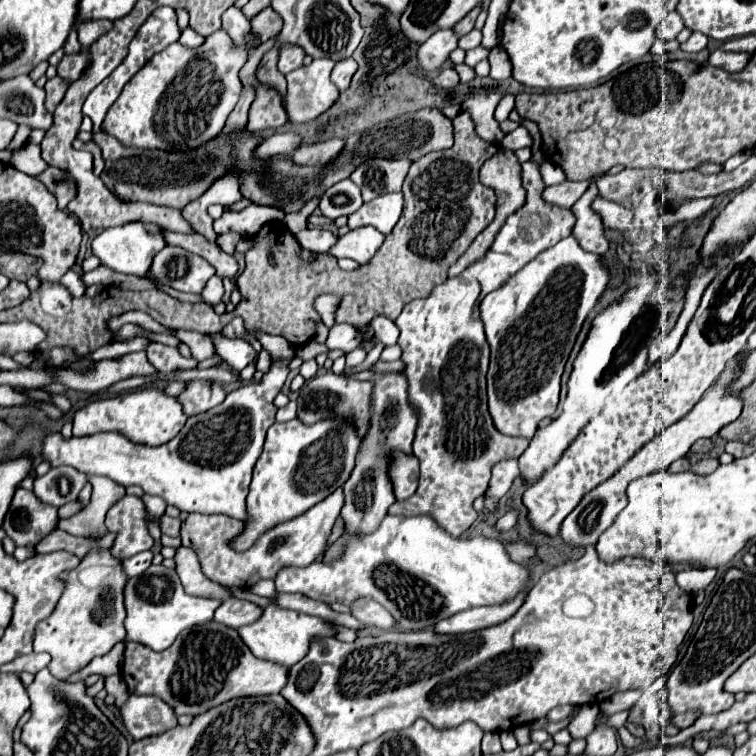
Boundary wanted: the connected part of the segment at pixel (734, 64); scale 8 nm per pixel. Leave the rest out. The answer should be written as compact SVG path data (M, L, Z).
M714 50L708 58L710 66L722 68L726 72L740 72L750 60L750 54L734 54L734 52L724 52L724 50Z

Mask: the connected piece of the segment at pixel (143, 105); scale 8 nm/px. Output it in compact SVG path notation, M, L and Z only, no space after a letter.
M218 30L212 36L208 36L206 42L194 50L182 46L180 42L174 42L168 48L164 48L164 52L152 56L152 60L136 76L132 76L132 80L124 86L118 100L108 110L102 128L108 134L116 136L126 146L168 152L198 148L200 144L206 144L208 140L216 138L218 132L222 132L228 114L234 110L242 90L238 72L246 60L248 60L246 48L234 46L232 38L224 30Z

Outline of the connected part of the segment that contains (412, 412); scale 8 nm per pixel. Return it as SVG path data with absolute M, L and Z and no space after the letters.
M366 370L352 376L342 376L348 379L356 378L356 380L372 382L374 384L372 406L380 408L380 412L372 412L372 416L370 416L368 430L366 430L366 434L360 442L358 454L356 454L356 466L354 466L350 478L346 480L346 484L342 486L344 506L342 506L342 512L340 512L340 516L344 518L344 522L348 526L348 532L372 532L372 528L376 528L376 524L380 524L380 520L388 514L388 508L396 502L392 482L390 482L390 476L388 476L388 468L390 468L390 462L392 462L392 454L396 454L396 452L412 454L412 440L414 440L416 426L418 426L418 414L416 414L416 408L408 400L408 382L406 382L406 376L402 372L372 372L372 370Z

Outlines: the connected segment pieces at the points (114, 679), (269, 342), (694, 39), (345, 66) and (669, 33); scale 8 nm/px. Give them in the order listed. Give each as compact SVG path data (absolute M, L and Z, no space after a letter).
M120 674L106 676L106 678L104 678L104 688L106 688L108 694L112 694L112 696L116 698L116 706L122 704L122 702L128 698L128 694L126 694L126 684L124 684L124 680L122 680Z
M254 332L254 338L262 344L264 350L270 352L270 356L284 356L284 358L294 358L294 348L288 340L280 338L280 336L270 336L264 332Z
M694 32L694 34L680 46L680 50L684 50L684 52L700 52L702 48L706 48L706 44L708 44L708 38L706 38L706 36L700 36L700 32Z
M352 58L352 60L340 60L340 62L336 62L330 78L332 78L332 82L336 84L336 88L338 88L340 92L344 92L344 90L348 90L350 80L352 80L352 76L354 76L356 70L358 70L358 64L354 62L354 58Z
M671 11L657 27L656 35L663 41L673 40L684 28L684 22L681 16L676 11Z

